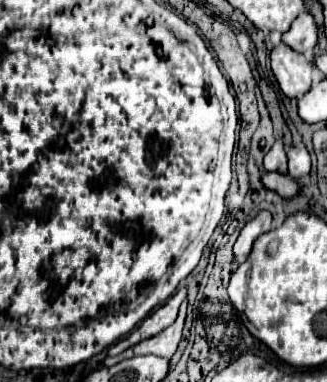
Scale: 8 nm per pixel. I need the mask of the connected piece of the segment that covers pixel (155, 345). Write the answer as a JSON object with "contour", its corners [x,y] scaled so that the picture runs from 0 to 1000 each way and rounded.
{"contour":[[[560,793],[560,804],[547,809],[541,840],[535,840],[523,856],[511,856],[511,866],[492,866],[486,877],[474,877],[474,882],[462,882],[462,887],[443,887],[437,898],[419,898],[419,903],[407,908],[413,929],[486,929],[486,935],[523,940],[529,924],[541,919],[547,893],[554,893],[560,840],[566,840],[566,793]]]}

